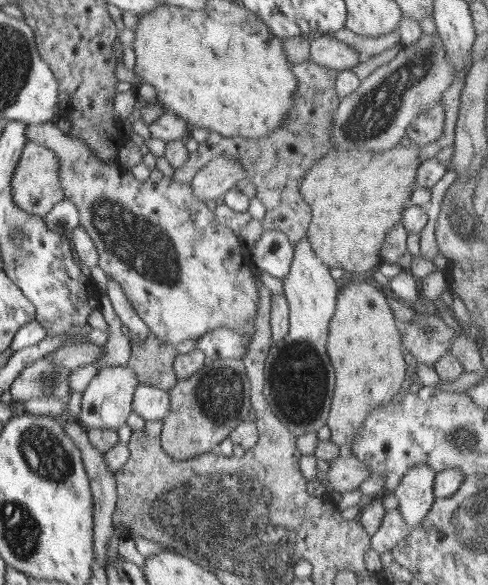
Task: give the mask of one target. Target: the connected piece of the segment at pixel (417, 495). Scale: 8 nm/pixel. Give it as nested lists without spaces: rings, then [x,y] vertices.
[[[415,466],[401,478],[401,484],[394,490],[399,512],[411,528],[425,518],[436,499],[435,476],[431,466]]]

